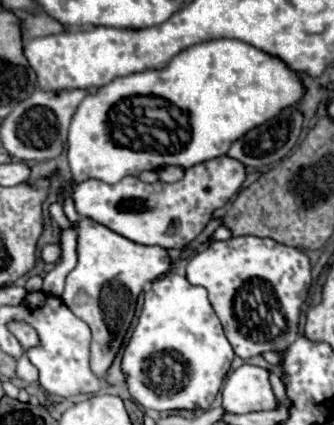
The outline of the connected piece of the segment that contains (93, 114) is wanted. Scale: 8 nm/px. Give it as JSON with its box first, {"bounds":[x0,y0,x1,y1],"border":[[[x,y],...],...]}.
{"bounds":[68,39,304,187],"border":[[[214,39],[214,41],[192,45],[186,51],[178,53],[164,69],[148,69],[148,71],[126,75],[126,77],[116,77],[112,83],[86,95],[86,99],[80,103],[80,107],[76,109],[76,113],[72,117],[70,133],[68,133],[68,161],[70,161],[70,169],[72,169],[72,187],[76,187],[78,183],[82,183],[86,179],[100,179],[104,183],[118,183],[126,175],[140,175],[146,169],[154,171],[164,165],[176,165],[176,167],[188,169],[188,167],[198,165],[202,161],[226,155],[228,147],[236,139],[240,139],[252,127],[258,127],[260,123],[264,123],[264,119],[272,119],[272,115],[276,115],[276,111],[280,111],[280,107],[288,107],[288,103],[296,103],[298,99],[302,99],[302,93],[304,93],[302,83],[294,71],[288,71],[288,67],[284,67],[284,63],[280,63],[280,59],[272,59],[270,55],[256,51],[256,47],[252,47],[248,43],[242,43],[236,39]]]}

